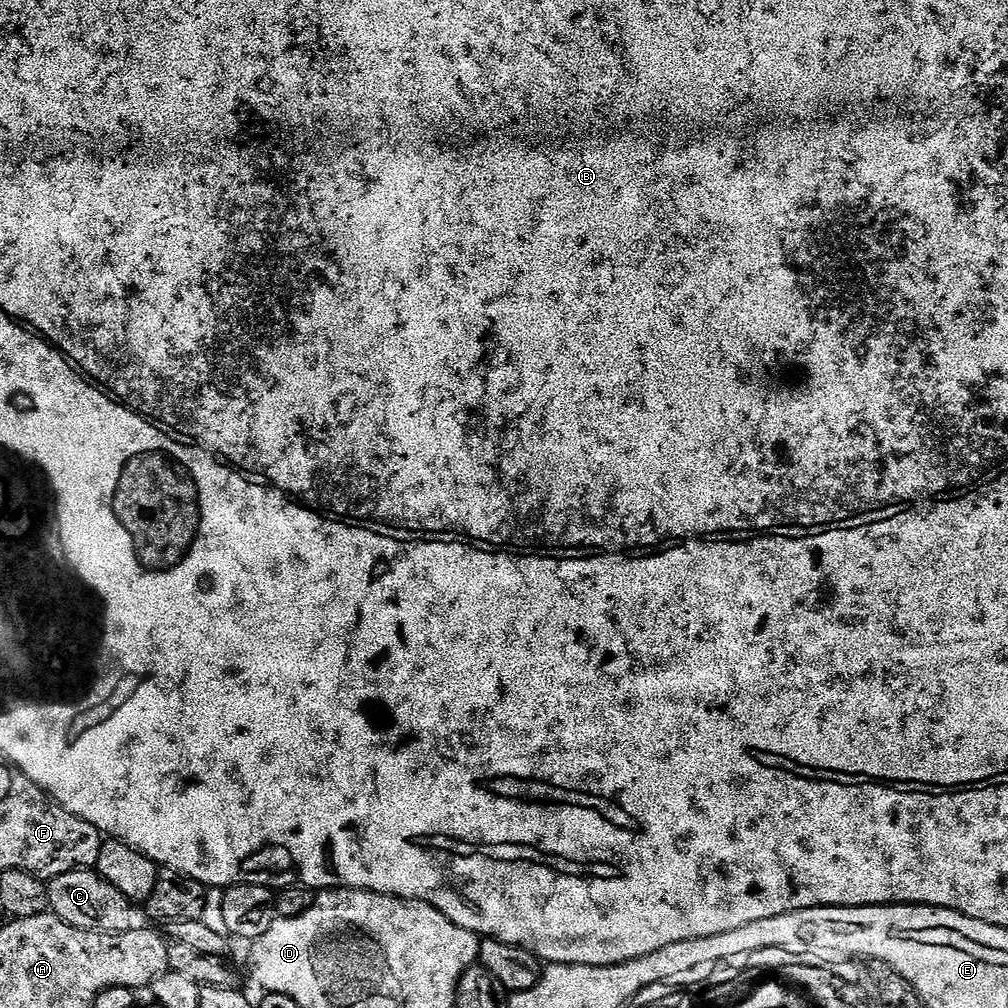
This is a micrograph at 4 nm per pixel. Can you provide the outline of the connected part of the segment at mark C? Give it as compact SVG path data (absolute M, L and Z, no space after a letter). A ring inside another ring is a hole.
M95 870L67 872L47 881L48 907L52 915L62 918L70 926L78 926L91 932L129 932L149 927L148 913L143 907L133 904L126 894L110 886Z

